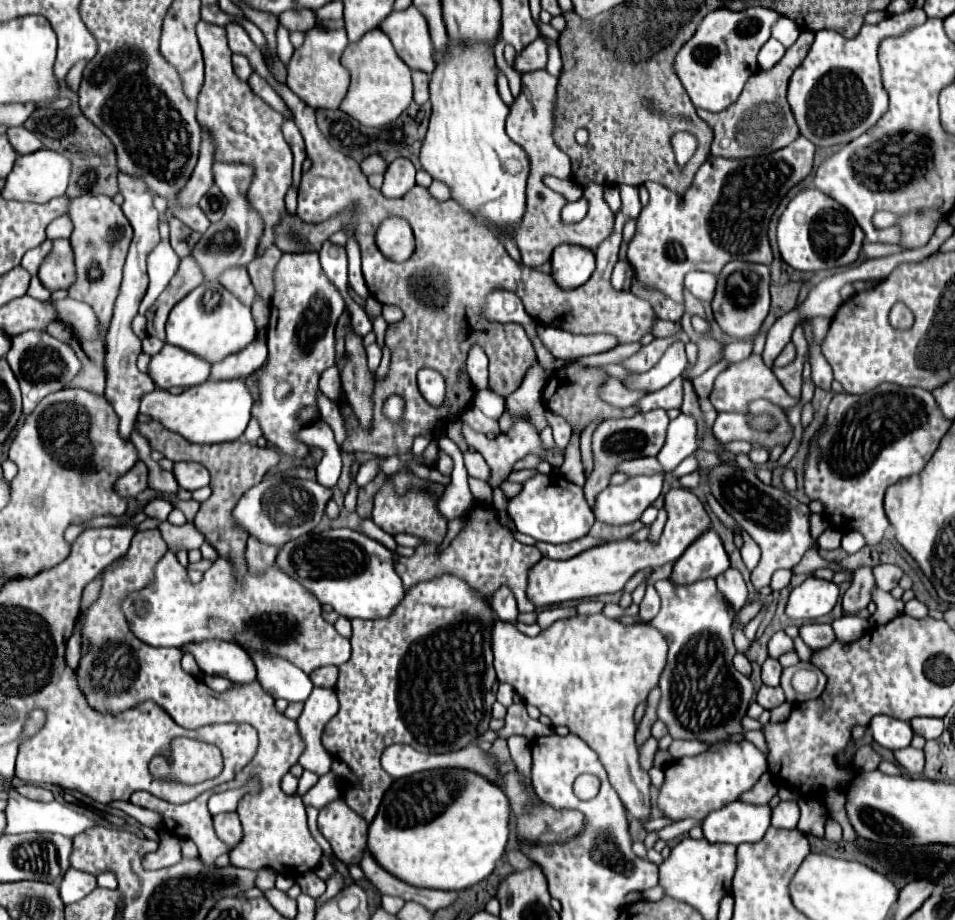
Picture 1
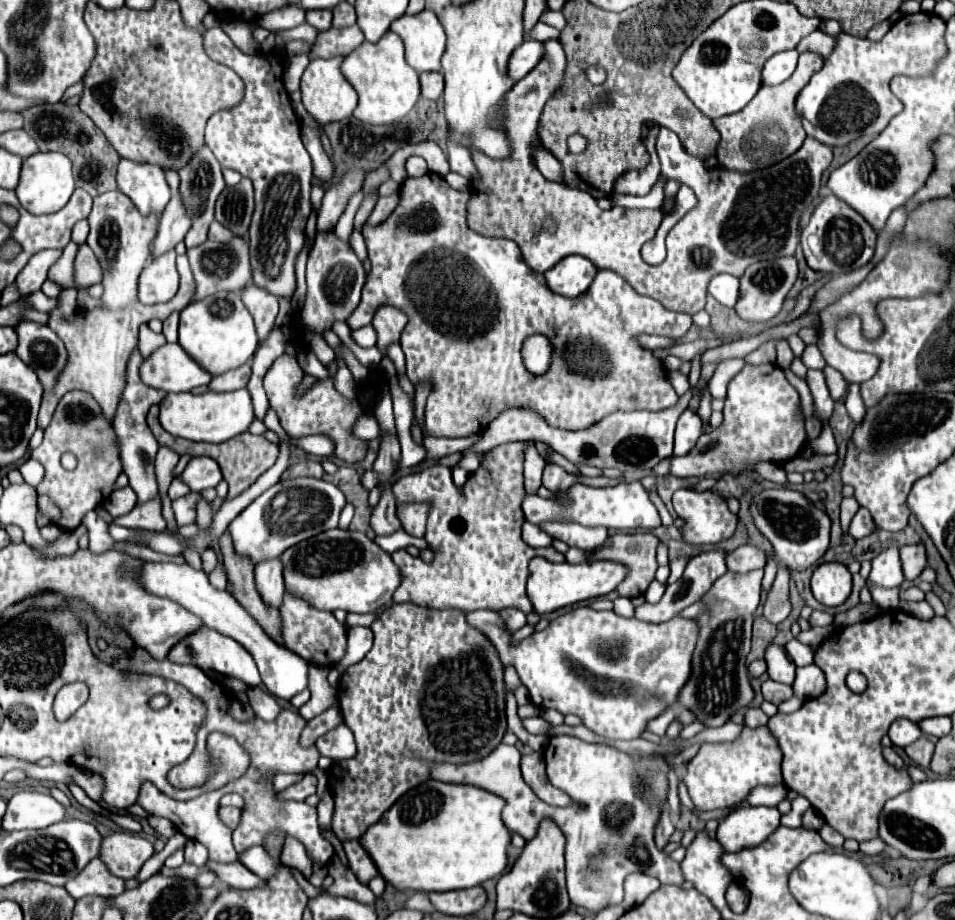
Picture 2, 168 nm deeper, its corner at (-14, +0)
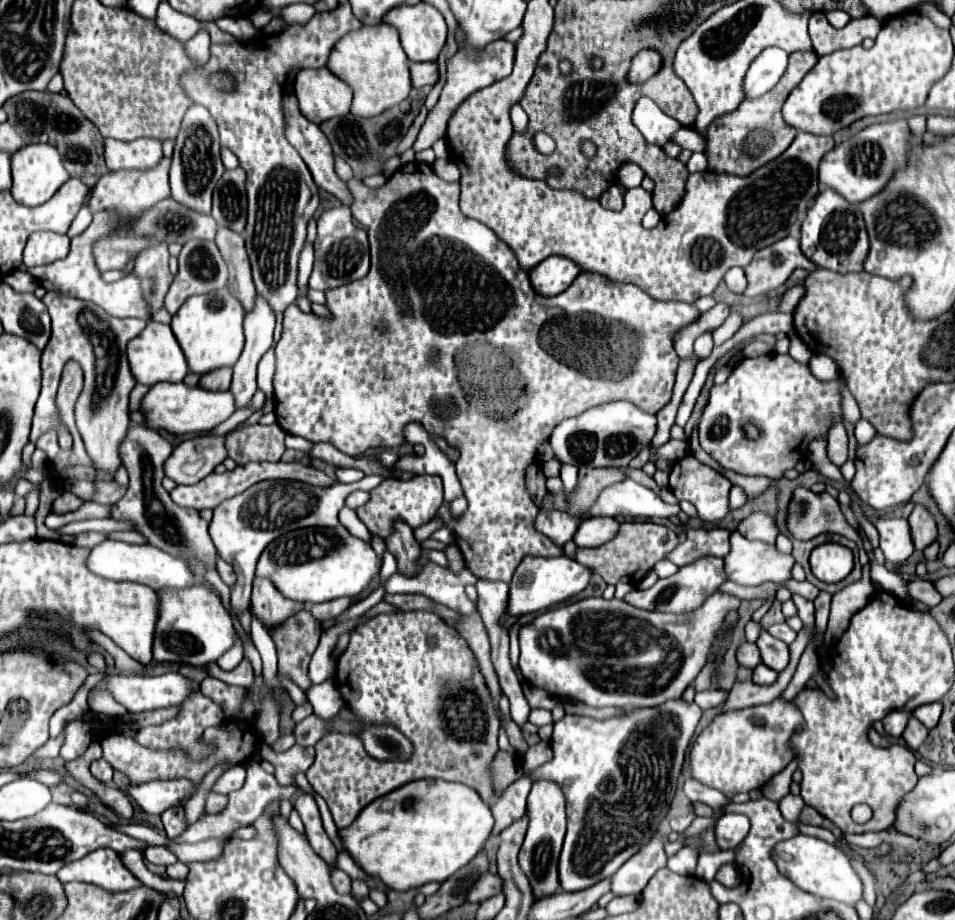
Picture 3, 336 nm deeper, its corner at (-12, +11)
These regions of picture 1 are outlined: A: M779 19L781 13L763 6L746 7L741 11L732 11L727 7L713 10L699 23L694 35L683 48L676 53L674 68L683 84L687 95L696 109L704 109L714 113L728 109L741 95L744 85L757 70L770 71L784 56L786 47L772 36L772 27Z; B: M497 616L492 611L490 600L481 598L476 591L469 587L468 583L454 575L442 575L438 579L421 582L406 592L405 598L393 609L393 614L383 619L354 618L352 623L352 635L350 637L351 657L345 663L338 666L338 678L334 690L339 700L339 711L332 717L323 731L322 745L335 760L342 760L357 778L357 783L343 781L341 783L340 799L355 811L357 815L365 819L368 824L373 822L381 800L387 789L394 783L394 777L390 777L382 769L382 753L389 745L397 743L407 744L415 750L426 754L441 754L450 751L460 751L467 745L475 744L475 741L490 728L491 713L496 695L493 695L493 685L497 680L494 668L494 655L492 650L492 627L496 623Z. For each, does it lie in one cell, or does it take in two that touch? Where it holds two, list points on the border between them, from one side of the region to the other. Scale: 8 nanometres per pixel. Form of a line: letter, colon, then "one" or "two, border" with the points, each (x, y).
A: two, border (772, 36), (758, 51), (756, 56), (758, 69)
B: one

